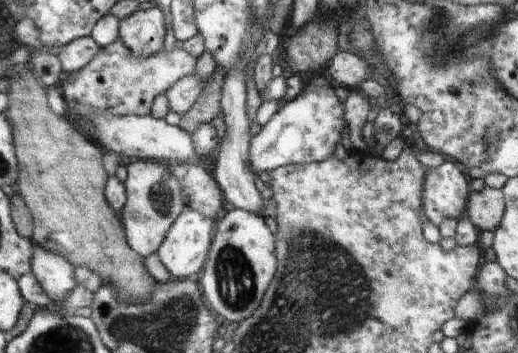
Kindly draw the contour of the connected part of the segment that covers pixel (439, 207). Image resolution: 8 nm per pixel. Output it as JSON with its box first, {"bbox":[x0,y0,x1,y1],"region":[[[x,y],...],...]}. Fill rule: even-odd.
{"bbox":[424,158,468,228],"region":[[[447,158],[440,166],[428,171],[428,190],[424,190],[424,216],[440,228],[445,219],[459,220],[466,206],[468,182],[456,168],[454,160]]]}

